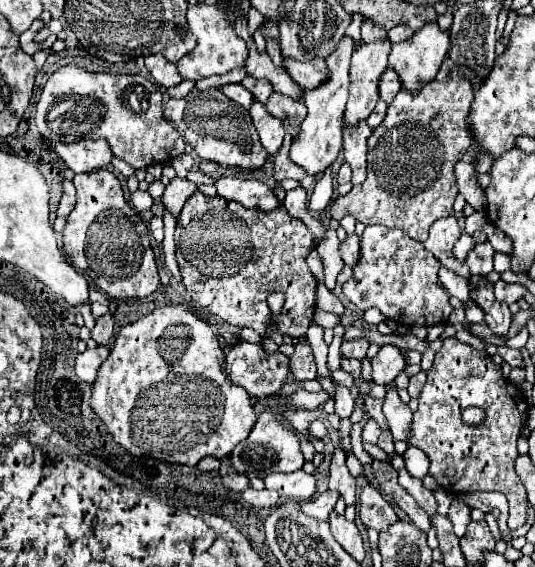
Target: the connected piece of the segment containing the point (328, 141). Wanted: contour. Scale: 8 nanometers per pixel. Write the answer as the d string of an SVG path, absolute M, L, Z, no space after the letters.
M344 37L338 49L326 59L328 69L330 69L330 79L322 83L320 87L306 91L306 97L304 97L308 115L300 123L298 137L292 141L288 157L312 177L316 177L318 173L324 173L324 169L332 165L332 161L338 157L342 149L342 117L344 117L346 99L348 99L348 67L350 67L352 51L354 51L352 39Z

